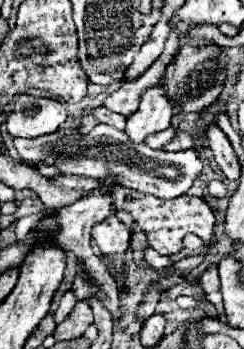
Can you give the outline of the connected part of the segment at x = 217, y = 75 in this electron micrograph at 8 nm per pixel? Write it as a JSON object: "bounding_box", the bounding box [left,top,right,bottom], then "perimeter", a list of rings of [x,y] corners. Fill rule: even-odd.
{"bounding_box":[166,42,226,112],"perimeter":[[[210,42],[206,48],[182,48],[178,56],[166,66],[166,94],[174,104],[180,104],[184,112],[200,112],[218,100],[226,82],[226,56],[218,44]]]}

